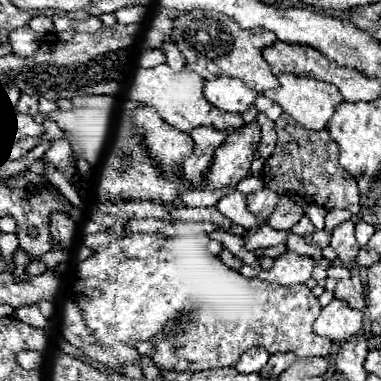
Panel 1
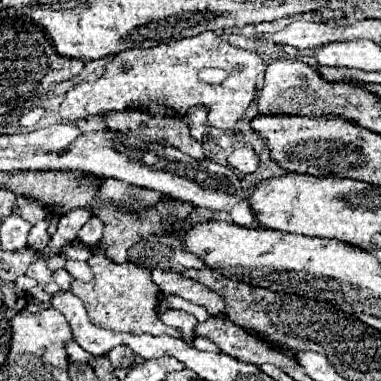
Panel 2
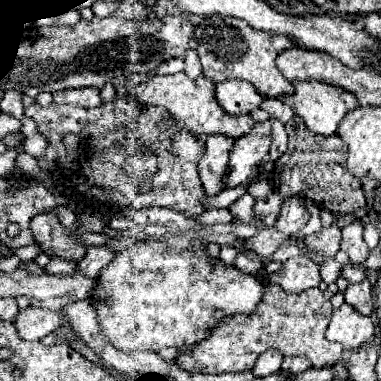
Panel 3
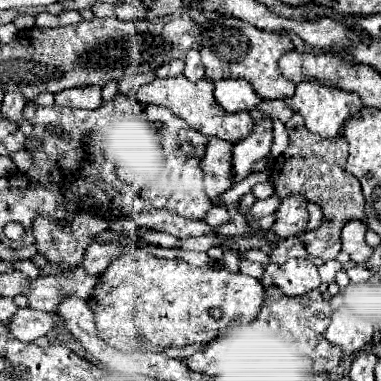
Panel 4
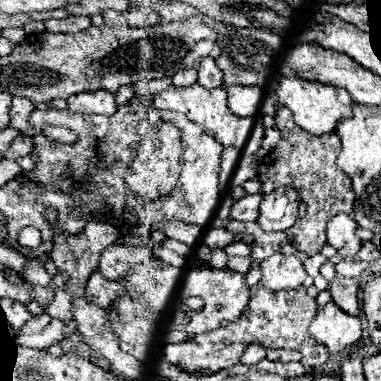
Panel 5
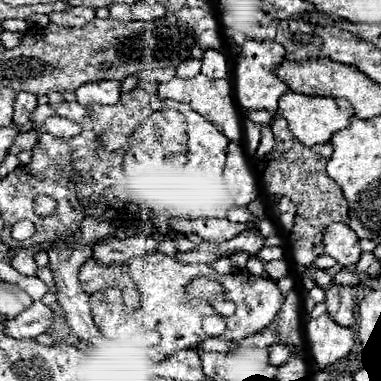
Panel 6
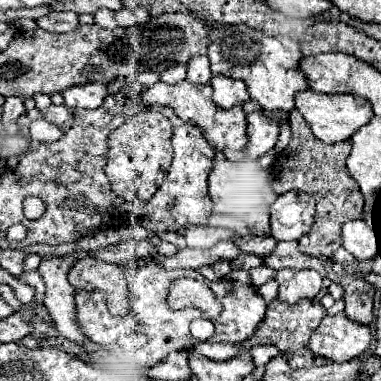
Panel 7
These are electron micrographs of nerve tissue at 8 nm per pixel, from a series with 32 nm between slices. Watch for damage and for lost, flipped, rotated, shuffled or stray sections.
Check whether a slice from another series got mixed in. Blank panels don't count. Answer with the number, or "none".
2

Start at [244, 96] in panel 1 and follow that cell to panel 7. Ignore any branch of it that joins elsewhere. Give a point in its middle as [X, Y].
[227, 93]

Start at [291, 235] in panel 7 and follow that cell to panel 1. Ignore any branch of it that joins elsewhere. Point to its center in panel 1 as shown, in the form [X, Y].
[288, 214]

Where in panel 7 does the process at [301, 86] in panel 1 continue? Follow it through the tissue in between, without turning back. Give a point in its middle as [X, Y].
[332, 118]

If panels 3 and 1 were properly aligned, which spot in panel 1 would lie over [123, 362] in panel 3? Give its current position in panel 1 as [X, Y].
[101, 356]

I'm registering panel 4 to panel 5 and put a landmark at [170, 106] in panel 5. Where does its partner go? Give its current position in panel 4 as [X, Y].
[155, 99]

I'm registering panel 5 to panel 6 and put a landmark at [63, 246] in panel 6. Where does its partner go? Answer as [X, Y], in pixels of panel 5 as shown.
[71, 255]

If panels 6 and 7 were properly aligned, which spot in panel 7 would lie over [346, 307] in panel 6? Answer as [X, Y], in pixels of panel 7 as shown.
[364, 303]

